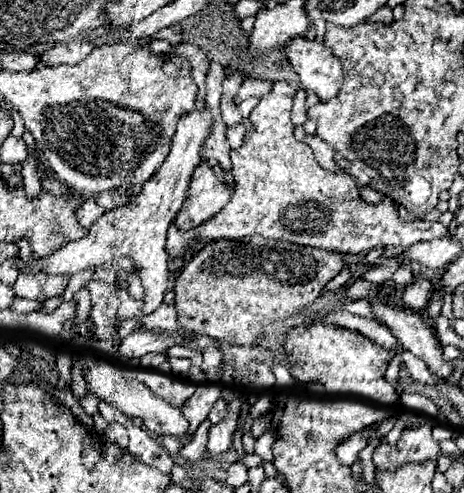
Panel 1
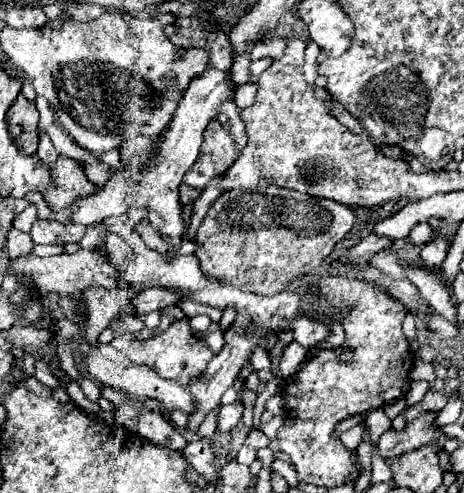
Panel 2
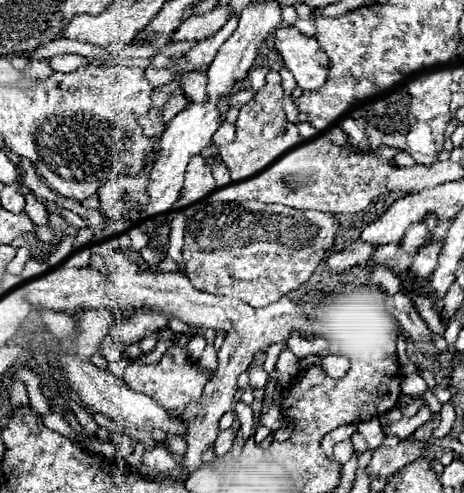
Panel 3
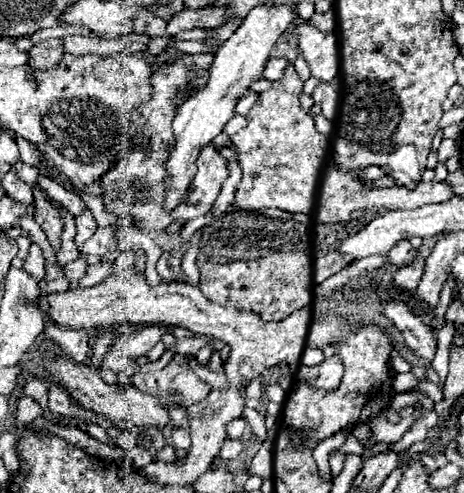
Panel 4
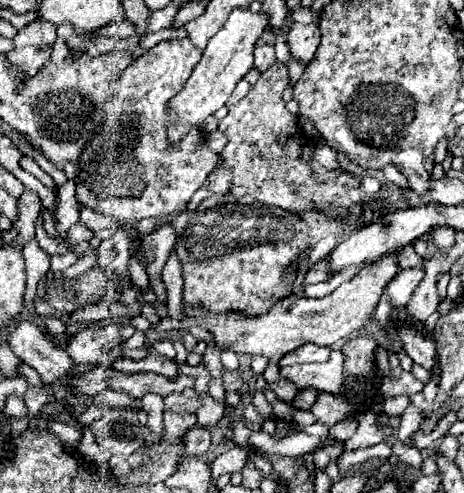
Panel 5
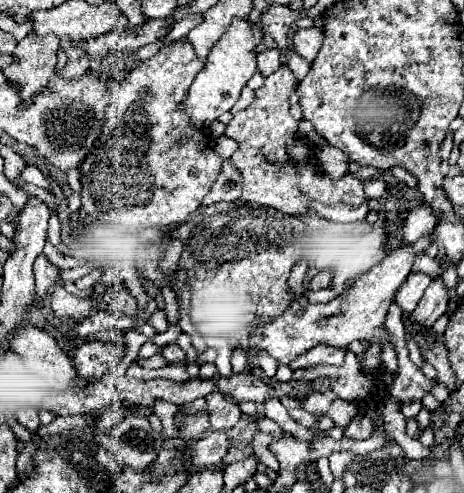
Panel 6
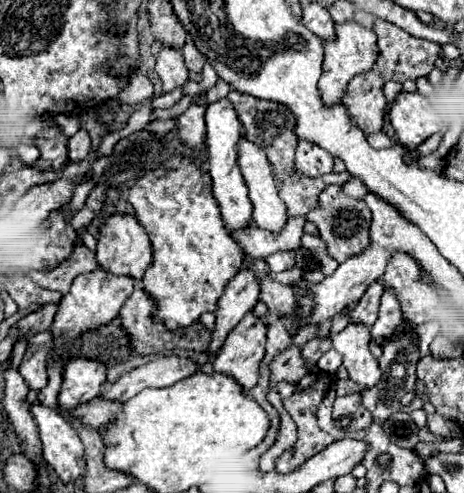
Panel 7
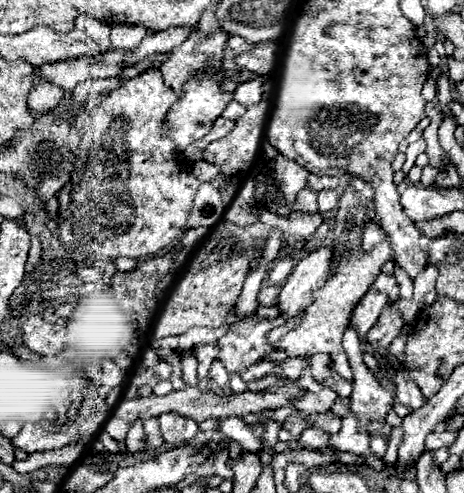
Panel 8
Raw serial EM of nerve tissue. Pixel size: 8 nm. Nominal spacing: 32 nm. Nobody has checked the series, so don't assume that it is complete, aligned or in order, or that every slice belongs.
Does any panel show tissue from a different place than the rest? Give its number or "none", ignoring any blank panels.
7

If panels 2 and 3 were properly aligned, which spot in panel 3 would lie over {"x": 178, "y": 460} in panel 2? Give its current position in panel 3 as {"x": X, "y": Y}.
{"x": 182, "y": 492}

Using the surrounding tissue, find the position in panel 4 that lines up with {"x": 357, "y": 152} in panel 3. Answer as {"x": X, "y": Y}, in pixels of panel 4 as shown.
{"x": 339, "y": 167}

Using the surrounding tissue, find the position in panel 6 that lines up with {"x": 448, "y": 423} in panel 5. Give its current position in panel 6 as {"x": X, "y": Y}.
{"x": 462, "y": 422}

